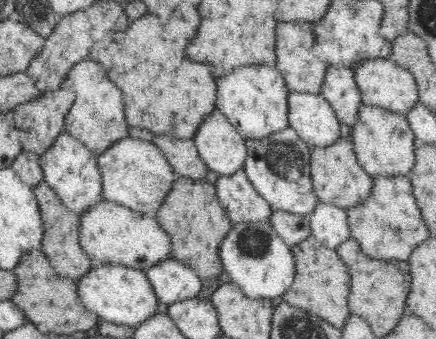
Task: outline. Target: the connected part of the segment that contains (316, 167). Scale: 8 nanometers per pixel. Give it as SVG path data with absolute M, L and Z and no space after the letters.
M339 137L329 146L310 145L310 149L309 175L319 202L333 204L346 210L368 196L372 176L358 163L351 139Z

